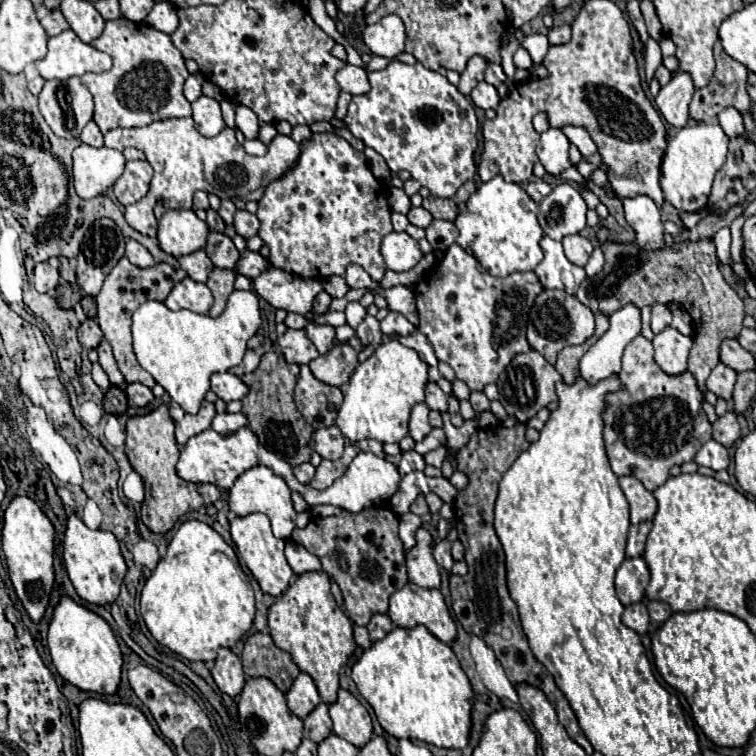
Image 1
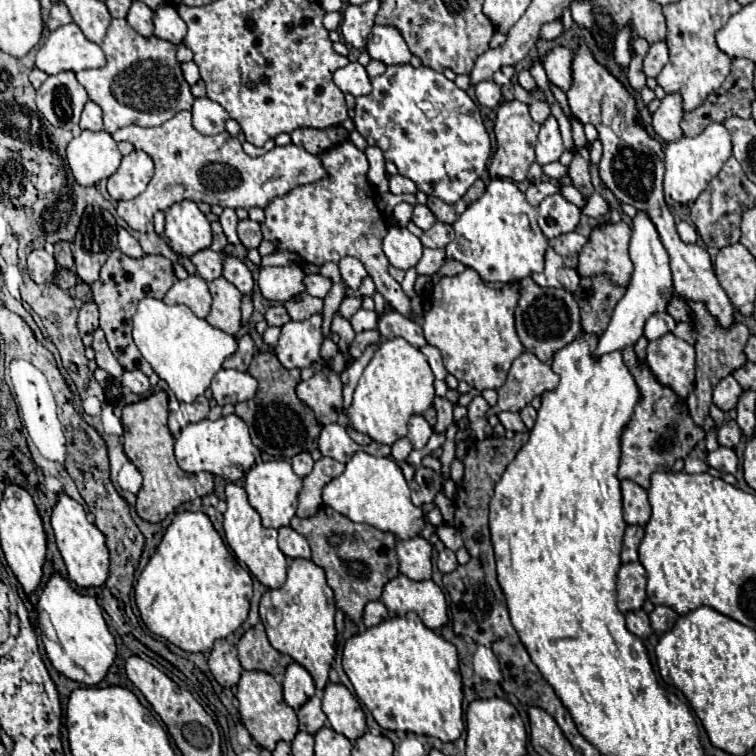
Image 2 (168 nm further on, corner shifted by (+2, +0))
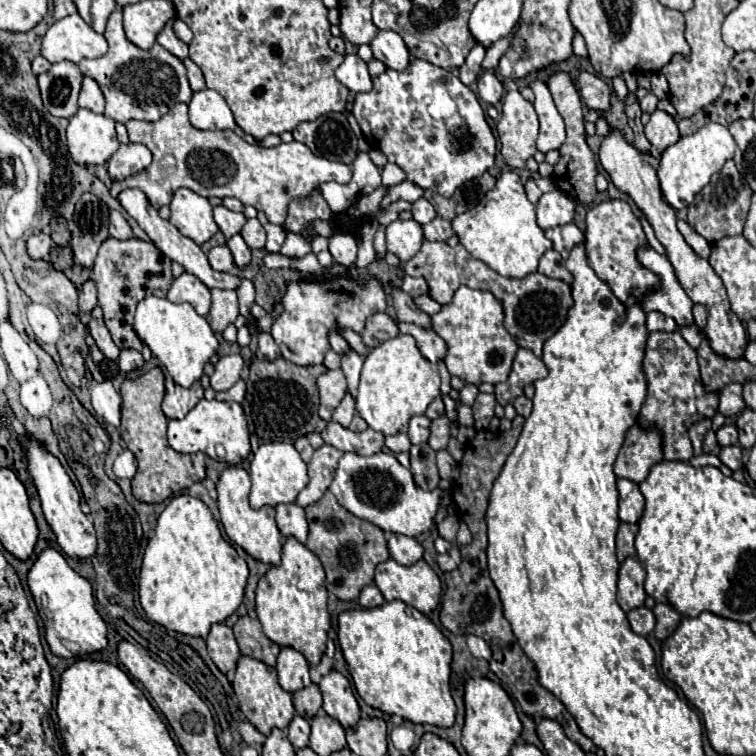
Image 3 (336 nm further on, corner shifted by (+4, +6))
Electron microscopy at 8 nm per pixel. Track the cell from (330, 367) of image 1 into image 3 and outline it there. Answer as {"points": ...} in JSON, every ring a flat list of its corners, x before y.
{"points":[[374,314,372,318,368,318,366,328,362,332,362,340,368,348,380,346,382,342,396,338,398,336,398,322,392,320,388,314]]}

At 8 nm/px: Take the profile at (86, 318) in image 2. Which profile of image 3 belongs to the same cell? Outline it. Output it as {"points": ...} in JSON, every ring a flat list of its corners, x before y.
{"points":[[86,280,82,284,82,290,80,290,80,310,82,312,90,312,92,306,98,304,98,298,96,298,96,284,92,280]]}

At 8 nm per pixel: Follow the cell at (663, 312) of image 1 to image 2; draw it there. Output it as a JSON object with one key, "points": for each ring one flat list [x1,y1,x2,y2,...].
{"points":[[666,312,652,314,652,316,650,316,650,320,646,322,644,336,646,336,648,340,656,340,656,338,660,338,660,336,664,336,664,334,672,332,672,330,674,330,674,326,676,326,676,322,674,322,674,318,672,318,670,314,666,314]]}

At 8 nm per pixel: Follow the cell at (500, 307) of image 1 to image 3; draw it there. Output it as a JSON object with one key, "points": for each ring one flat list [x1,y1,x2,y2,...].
{"points":[[460,286,452,304,442,306,442,310,432,316,434,332,448,342,448,354,444,362,452,376,458,376,460,380,474,386,482,382,498,384,508,378,518,344,504,328,502,320,502,306,494,294,472,290,468,286]]}

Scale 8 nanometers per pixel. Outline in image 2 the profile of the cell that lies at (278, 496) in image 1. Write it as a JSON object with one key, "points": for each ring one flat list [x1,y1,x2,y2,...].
{"points":[[272,460,272,462,260,462,254,464,244,478,244,490,248,494,248,502,250,506,260,514,262,524,266,528,282,528,288,526,290,520,296,514,296,506,298,506,298,492,302,486,302,478,298,478,290,466,290,462,284,460]]}

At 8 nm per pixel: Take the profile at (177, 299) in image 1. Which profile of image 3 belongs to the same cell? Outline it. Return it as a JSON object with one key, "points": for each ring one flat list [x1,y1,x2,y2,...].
{"points":[[184,272,172,282,168,290,168,300,174,304,188,302,200,316,206,316,210,310,210,290,194,274,188,272]]}

